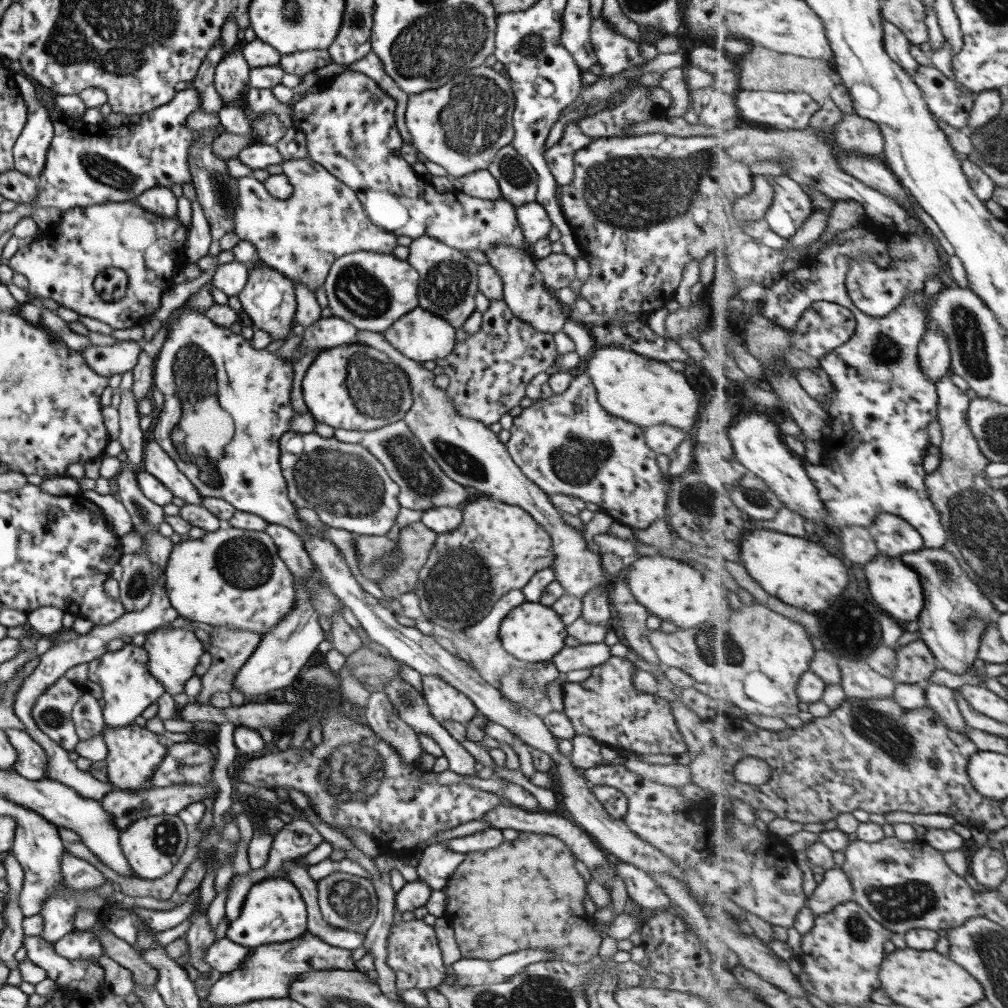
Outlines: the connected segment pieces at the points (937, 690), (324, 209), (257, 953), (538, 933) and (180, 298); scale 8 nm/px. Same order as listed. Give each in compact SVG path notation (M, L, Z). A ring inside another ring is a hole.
M931 684L926 690L929 701L927 707L932 707L939 711L952 729L968 733L969 723L960 708L957 690L952 690L946 684Z
M308 156L300 160L286 160L282 166L288 171L293 187L290 198L287 200L274 198L262 182L252 176L244 176L237 180L238 201L233 213L234 231L238 234L238 238L251 242L260 260L270 269L280 272L295 285L304 284L310 291L316 292L318 287L325 284L336 258L358 251L388 254L398 246L397 236L372 223L356 193L336 176L329 174L324 166L313 162Z
M306 931L300 937L282 943L260 945L250 949L240 969L221 975L210 988L204 1004L234 1006L260 998L286 998L296 976L320 970L356 970L350 950L336 948Z
M520 832L513 842L504 841L494 848L467 852L443 888L447 895L444 916L455 931L462 959L494 960L526 949L556 952L558 961L570 964L582 964L597 956L603 936L594 929L593 917L584 907L586 880L574 867L574 860L570 847L562 839L536 832Z
M202 271L202 274L195 280L175 285L162 295L161 308L154 312L152 317L159 319L161 322L166 321L174 312L174 309L182 307L192 294L202 291L208 284L211 284L212 280L212 271Z

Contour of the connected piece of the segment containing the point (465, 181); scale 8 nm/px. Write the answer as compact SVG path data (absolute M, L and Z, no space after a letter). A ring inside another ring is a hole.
M480 170L453 181L454 190L484 201L496 201L501 197L498 182L488 170Z

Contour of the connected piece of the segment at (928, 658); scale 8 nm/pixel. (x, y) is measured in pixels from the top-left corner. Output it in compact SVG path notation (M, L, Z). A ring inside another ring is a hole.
M923 638L896 650L899 664L894 678L898 684L923 684L938 670L939 659Z

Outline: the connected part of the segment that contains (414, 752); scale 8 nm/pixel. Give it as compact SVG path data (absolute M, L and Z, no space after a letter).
M383 691L370 693L364 709L370 729L390 743L407 764L414 764L424 754L418 735L396 714Z

